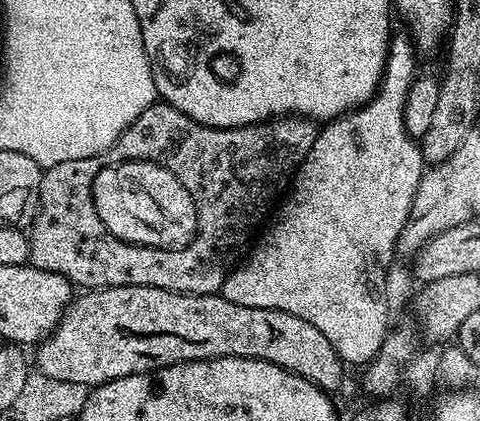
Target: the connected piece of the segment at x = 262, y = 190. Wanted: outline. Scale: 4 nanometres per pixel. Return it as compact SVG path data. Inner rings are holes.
M158 100L152 106L148 106L117 137L117 143L105 151L103 157L63 160L63 164L55 164L42 173L41 187L37 193L37 208L31 218L33 227L28 227L27 230L29 262L35 268L63 276L77 288L102 290L108 286L146 286L180 294L218 293L229 273L238 265L239 259L254 241L259 227L266 221L265 213L274 209L275 203L290 185L307 152L311 152L311 144L315 144L318 133L319 126L314 119L300 116L271 118L267 122L235 128L204 126L191 120L191 116L179 112L179 108L169 105L164 100ZM115 162L154 162L170 170L179 180L179 184L183 184L183 188L191 192L191 200L195 200L197 209L199 229L184 248L160 250L154 246L136 246L133 242L119 240L119 236L110 232L103 220L99 220L99 212L95 212L93 203L95 176L99 176L99 172L107 163Z

